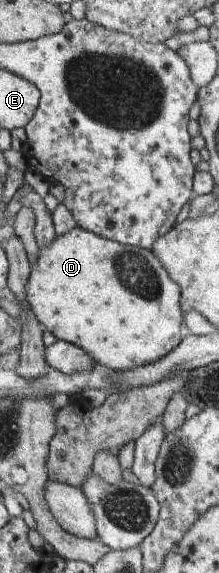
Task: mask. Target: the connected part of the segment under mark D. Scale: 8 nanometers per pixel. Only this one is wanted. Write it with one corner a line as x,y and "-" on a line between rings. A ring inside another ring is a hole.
79,226
63,235
57,236
55,241
53,241
53,245
40,249
39,259
37,259
37,263
31,265
31,275
29,275
29,281
27,281
27,301
33,308
35,315
37,315
37,319
43,324
43,327
57,339
82,347
89,352
89,355
93,355
93,359
100,367
110,371
125,372
129,371
129,369
135,369
135,367
141,367
141,365
147,365
147,363
155,363
155,361
163,359
173,349
179,347
179,343
184,339
183,320
185,313
183,307
181,307
181,297
182,289
180,284
169,277
169,272
163,267
163,263
157,259
153,250
125,245

